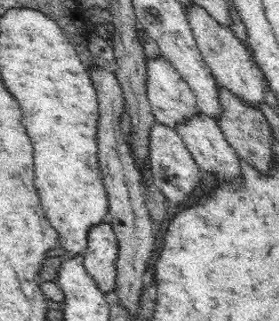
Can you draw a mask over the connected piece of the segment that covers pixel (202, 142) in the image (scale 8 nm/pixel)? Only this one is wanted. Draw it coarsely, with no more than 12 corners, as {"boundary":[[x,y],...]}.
{"boundary":[[198,112],[176,131],[200,170],[239,178],[218,119]]}

